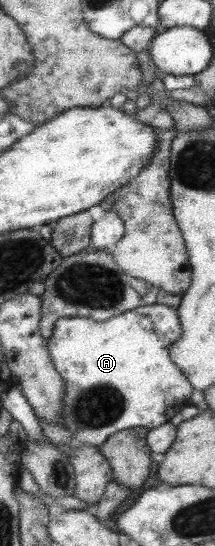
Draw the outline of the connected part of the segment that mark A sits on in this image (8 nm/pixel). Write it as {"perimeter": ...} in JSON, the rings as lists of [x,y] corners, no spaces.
{"perimeter":[[[148,304],[140,306],[139,308],[120,313],[118,316],[110,317],[106,321],[96,321],[89,317],[61,317],[55,321],[52,335],[46,339],[47,348],[49,349],[49,356],[55,365],[56,371],[64,381],[64,396],[62,397],[63,411],[60,412],[61,423],[58,425],[64,426],[70,433],[70,437],[78,445],[90,445],[90,447],[99,447],[103,445],[108,437],[112,436],[116,431],[130,428],[144,428],[154,429],[162,425],[172,418],[178,409],[189,406],[188,398],[192,390],[191,383],[184,377],[184,373],[180,373],[178,366],[171,361],[169,356],[169,349],[183,333],[181,323],[179,321],[179,314],[176,309],[167,305]]]}

